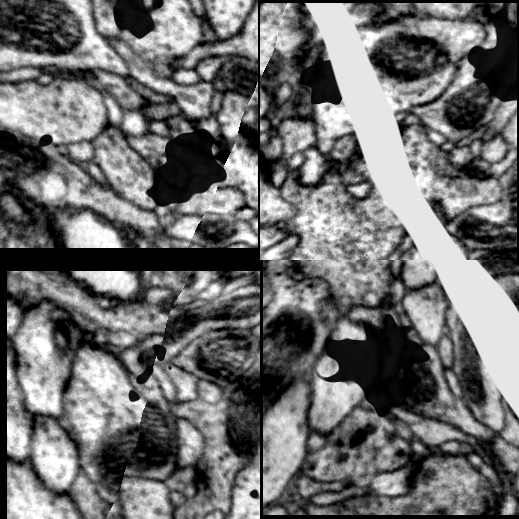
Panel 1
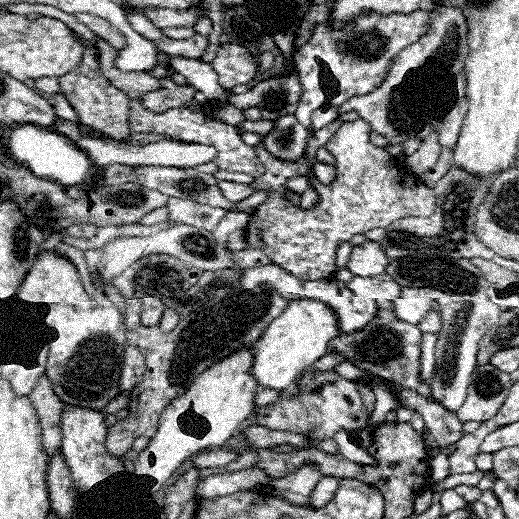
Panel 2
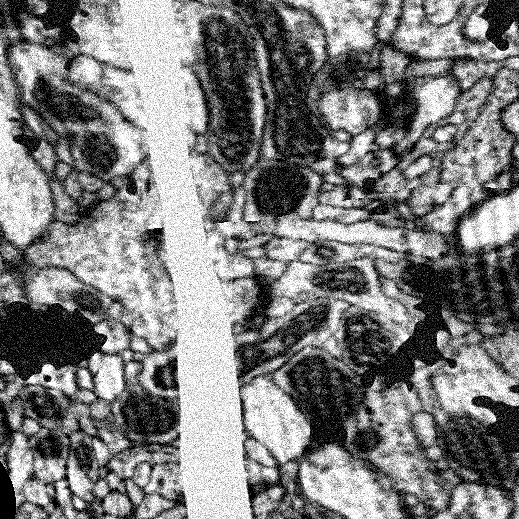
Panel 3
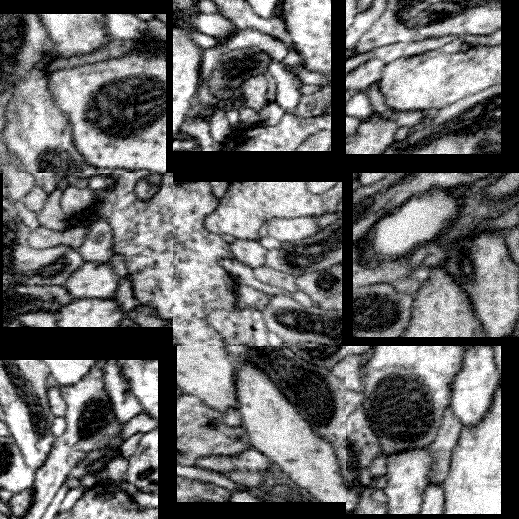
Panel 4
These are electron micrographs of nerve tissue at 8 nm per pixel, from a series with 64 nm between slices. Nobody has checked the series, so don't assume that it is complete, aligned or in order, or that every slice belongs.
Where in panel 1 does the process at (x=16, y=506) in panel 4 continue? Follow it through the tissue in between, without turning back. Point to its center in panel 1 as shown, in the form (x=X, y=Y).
(x=507, y=458)

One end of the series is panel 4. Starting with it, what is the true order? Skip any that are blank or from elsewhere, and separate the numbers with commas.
4, 1, 2, 3

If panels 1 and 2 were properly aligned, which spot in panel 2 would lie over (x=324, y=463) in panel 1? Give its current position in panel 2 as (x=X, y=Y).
(x=280, y=410)

